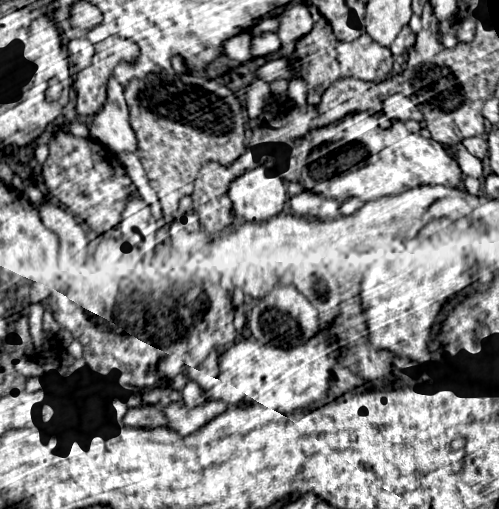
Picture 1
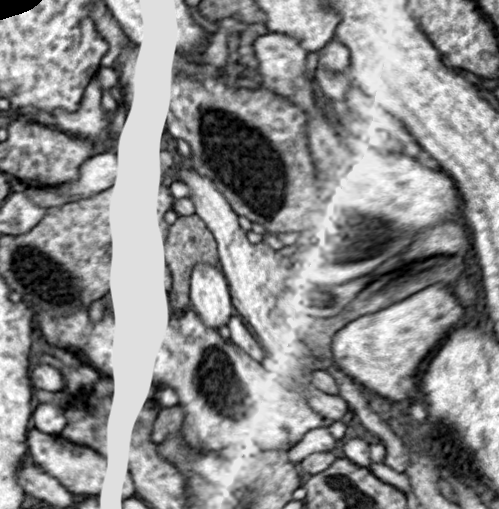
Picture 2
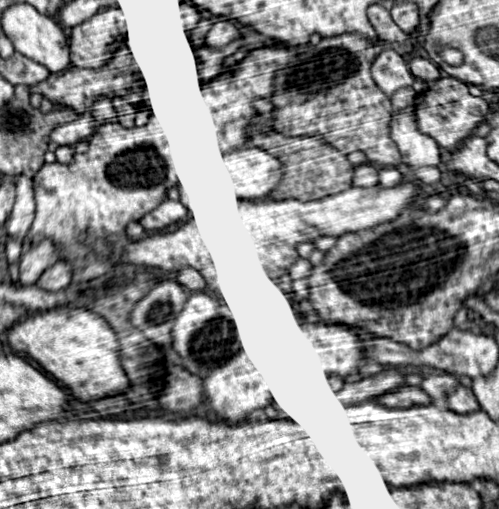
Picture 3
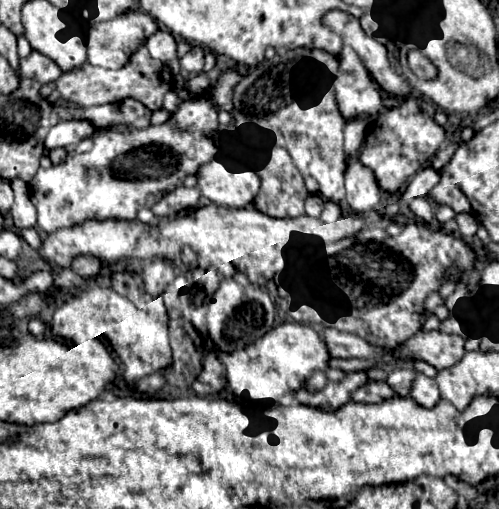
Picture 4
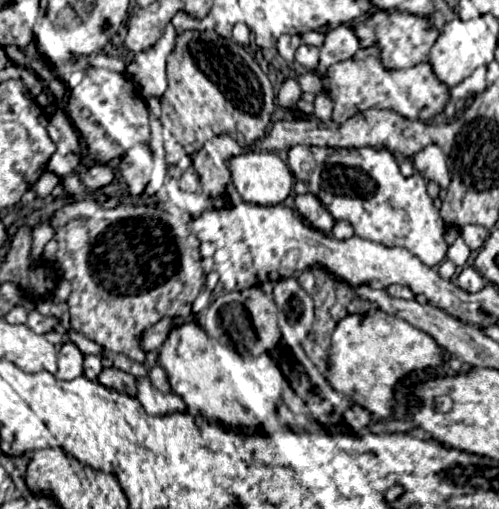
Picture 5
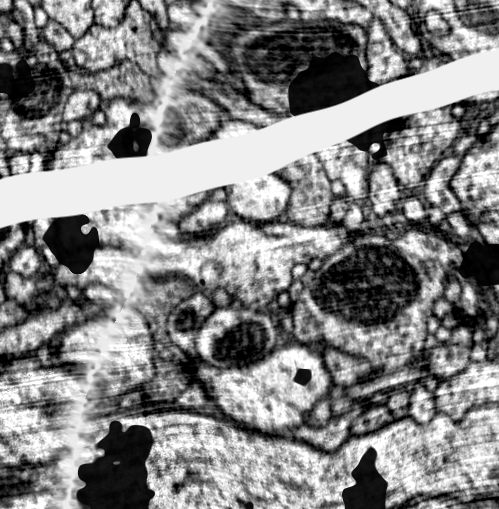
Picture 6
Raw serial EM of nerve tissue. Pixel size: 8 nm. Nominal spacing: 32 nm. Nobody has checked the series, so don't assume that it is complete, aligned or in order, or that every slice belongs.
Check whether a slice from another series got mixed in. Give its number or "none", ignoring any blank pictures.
none

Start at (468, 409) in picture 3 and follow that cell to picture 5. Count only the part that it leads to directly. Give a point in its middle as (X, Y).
(69, 363)

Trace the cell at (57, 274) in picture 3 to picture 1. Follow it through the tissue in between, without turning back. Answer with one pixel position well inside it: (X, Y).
(440, 227)

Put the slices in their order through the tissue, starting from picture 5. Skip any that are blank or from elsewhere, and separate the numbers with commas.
5, 1, 6, 4, 2, 3

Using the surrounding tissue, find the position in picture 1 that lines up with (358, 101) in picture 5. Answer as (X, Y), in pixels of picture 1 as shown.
(326, 76)

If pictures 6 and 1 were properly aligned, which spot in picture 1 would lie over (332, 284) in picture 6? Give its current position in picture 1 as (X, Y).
(195, 294)

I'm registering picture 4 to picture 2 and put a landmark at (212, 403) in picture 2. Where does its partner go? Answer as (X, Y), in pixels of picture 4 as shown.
(134, 149)

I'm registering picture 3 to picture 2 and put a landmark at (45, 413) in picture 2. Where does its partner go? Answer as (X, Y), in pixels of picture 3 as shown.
(191, 17)

